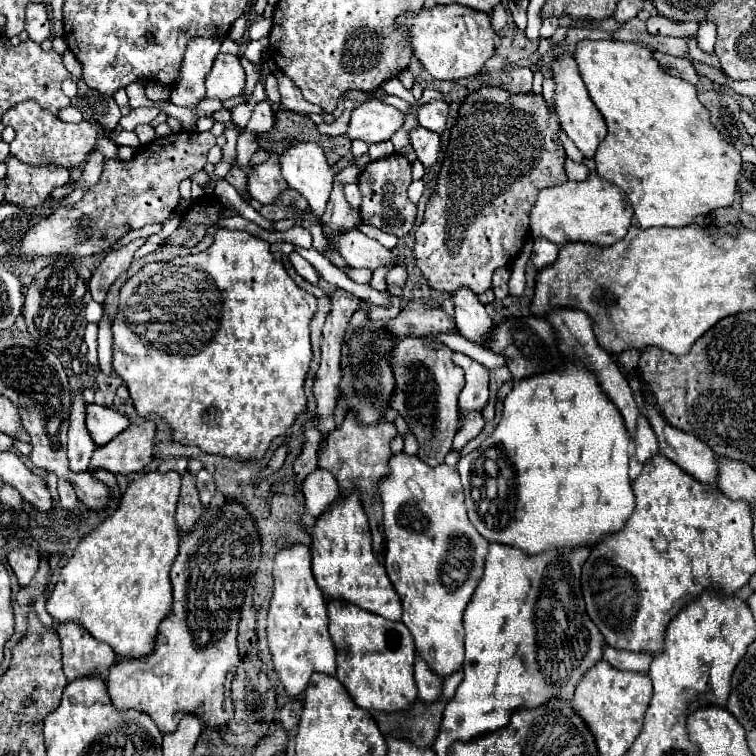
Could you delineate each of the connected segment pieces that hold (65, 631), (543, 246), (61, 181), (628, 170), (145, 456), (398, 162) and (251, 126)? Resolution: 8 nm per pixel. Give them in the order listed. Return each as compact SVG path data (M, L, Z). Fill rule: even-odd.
M76 622L58 624L56 632L60 638L64 674L68 680L94 672L102 674L104 678L108 676L108 668L114 664L116 654L106 642L98 642Z
M544 238L534 242L534 250L532 250L532 258L530 260L536 266L536 270L542 270L544 266L552 264L556 258L558 258L558 246L554 242L544 240Z
M6 158L6 202L14 202L20 206L38 206L42 204L50 190L56 186L64 186L72 180L72 172L64 166L42 164L42 166L26 166L18 162L18 158Z
M580 40L574 50L574 60L592 102L608 124L608 136L594 156L596 174L626 194L640 228L686 226L692 224L696 214L710 214L716 208L732 206L736 198L736 176L742 166L740 152L710 124L710 114L698 102L692 84L662 72L652 52L632 42Z
M144 420L142 424L130 424L128 430L112 438L106 446L96 446L88 470L104 468L112 474L132 474L146 468L152 462L156 446L156 424Z
M390 154L382 160L374 160L370 162L358 178L358 188L362 192L362 206L360 206L360 216L364 220L364 224L376 226L382 232L394 234L398 238L406 236L410 232L410 228L414 226L414 218L416 218L416 204L412 204L406 196L406 190L412 182L410 178L410 162L400 156L400 154Z
M262 100L262 102L254 108L252 118L250 118L250 122L248 122L246 128L248 128L252 134L264 134L264 132L270 132L272 124L274 124L272 104L270 104L268 100Z

